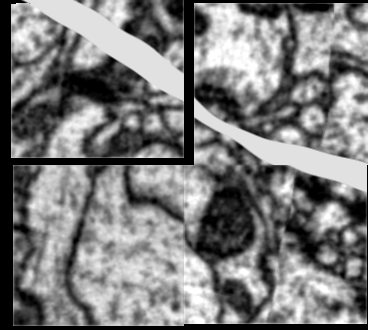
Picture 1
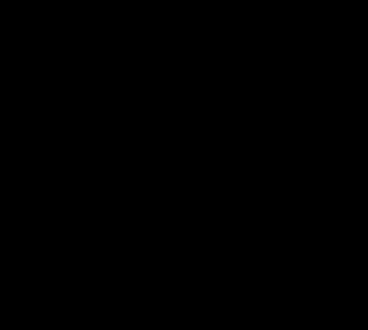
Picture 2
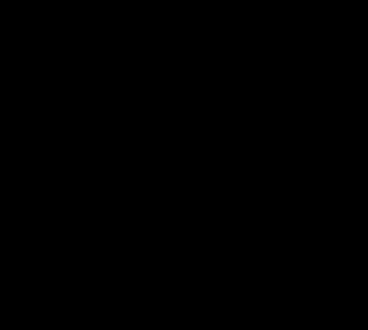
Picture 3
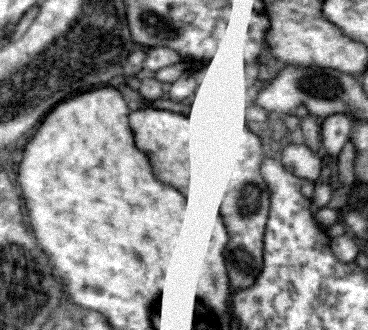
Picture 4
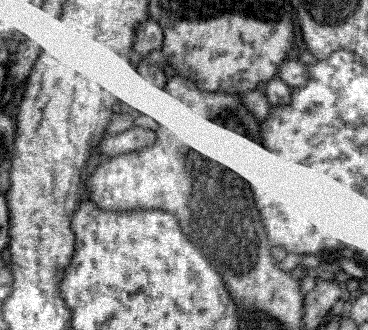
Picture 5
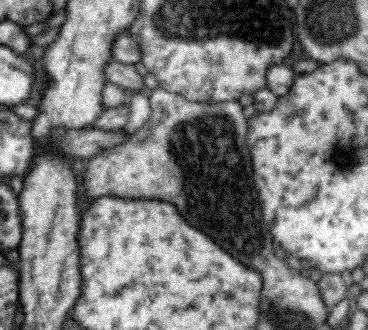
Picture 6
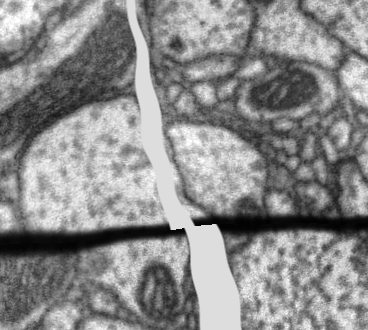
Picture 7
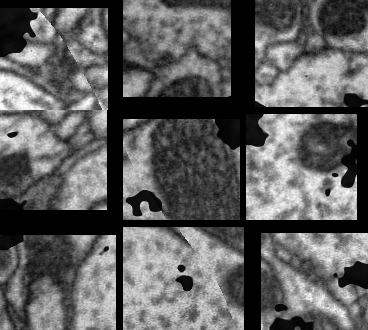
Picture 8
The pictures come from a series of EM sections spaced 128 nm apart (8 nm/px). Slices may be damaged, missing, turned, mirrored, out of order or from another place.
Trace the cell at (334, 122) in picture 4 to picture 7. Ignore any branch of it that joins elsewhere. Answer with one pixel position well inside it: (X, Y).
(342, 131)

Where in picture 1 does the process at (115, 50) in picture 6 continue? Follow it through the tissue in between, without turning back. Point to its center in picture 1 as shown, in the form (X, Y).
(175, 55)

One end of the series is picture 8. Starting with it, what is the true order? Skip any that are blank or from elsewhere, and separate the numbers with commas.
8, 6, 5, 1, 4, 7

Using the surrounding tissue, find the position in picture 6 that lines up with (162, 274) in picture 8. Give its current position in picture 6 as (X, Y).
(157, 254)

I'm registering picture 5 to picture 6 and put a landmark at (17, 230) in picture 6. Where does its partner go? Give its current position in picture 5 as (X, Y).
(8, 245)

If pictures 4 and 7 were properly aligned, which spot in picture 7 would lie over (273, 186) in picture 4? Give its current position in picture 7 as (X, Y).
(271, 204)

